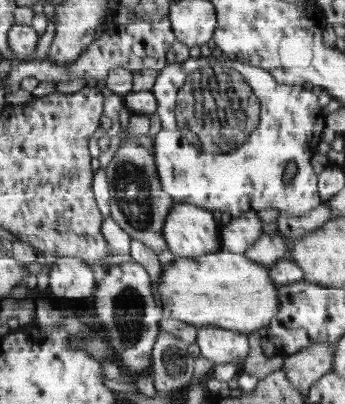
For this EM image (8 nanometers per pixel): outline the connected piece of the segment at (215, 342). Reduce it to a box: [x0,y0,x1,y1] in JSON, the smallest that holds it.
[197,325,251,366]

